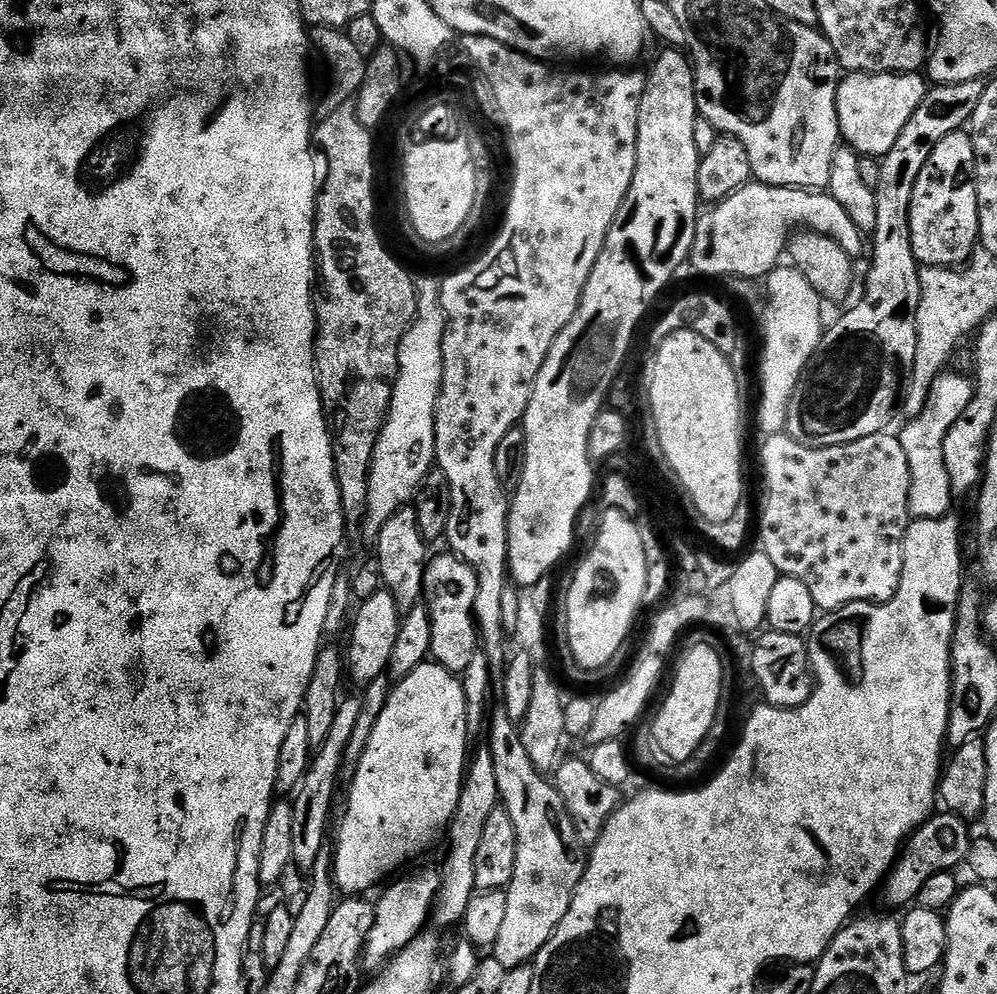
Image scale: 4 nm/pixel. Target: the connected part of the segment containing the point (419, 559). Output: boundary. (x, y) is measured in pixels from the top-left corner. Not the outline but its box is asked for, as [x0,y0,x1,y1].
[374,506,430,614]

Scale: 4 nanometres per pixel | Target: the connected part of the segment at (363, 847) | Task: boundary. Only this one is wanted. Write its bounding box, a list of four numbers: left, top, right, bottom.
[334,662,470,897]

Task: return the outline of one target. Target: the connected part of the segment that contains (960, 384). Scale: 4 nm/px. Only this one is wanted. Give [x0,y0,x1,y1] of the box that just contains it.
[898,370,975,520]

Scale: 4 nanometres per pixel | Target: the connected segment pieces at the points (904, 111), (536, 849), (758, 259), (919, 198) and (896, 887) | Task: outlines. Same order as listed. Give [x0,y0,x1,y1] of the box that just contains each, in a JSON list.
[[836,72,929,156],[486,710,586,969],[690,182,862,281],[910,130,980,268],[882,810,970,909]]

